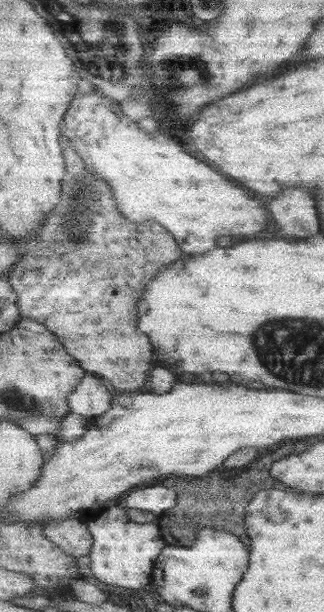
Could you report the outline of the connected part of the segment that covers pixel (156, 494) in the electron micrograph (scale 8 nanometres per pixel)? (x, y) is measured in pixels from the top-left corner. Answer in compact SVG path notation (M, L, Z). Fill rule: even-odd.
M151 486L151 488L137 488L126 498L127 507L151 512L160 518L165 510L177 506L177 492L165 486Z

